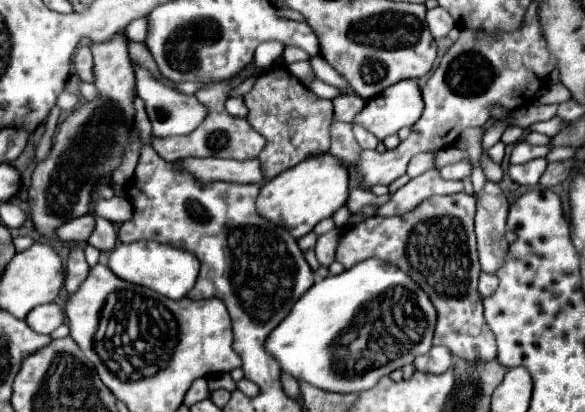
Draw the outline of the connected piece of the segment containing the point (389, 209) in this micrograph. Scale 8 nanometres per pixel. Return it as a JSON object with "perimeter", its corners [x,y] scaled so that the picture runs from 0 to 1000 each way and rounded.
{"perimeter":[[[735,410],[718,430],[701,434],[687,459],[680,459],[670,473],[670,483],[643,512],[643,522],[646,527],[691,522],[711,507],[725,483],[738,473],[773,473],[773,468],[786,468],[790,459],[793,459],[790,439],[759,439],[752,434],[749,410]]]}

